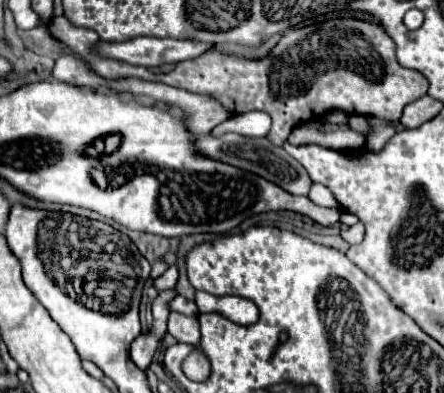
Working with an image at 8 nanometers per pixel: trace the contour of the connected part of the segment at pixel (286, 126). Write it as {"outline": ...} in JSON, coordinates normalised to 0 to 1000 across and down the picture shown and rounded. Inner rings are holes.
{"outline":[[[126,41],[113,61],[113,81],[153,122],[203,153],[212,183],[230,198],[315,198],[414,224],[432,239],[482,249],[518,295],[563,280],[604,285],[613,295],[613,326],[599,351],[617,372],[635,372],[671,316],[716,305],[748,280],[770,280],[788,295],[815,290],[896,310],[905,275],[919,260],[950,249],[964,229],[964,204],[950,183],[905,173],[892,158],[883,102],[851,71],[851,61],[788,46],[748,46],[721,61],[658,71],[595,153],[554,153],[505,142],[495,132],[464,132],[450,148],[401,158],[378,188],[342,188],[320,168],[288,168],[284,158],[207,142],[203,122],[225,102],[221,87],[212,76],[167,66],[149,41]]]}

